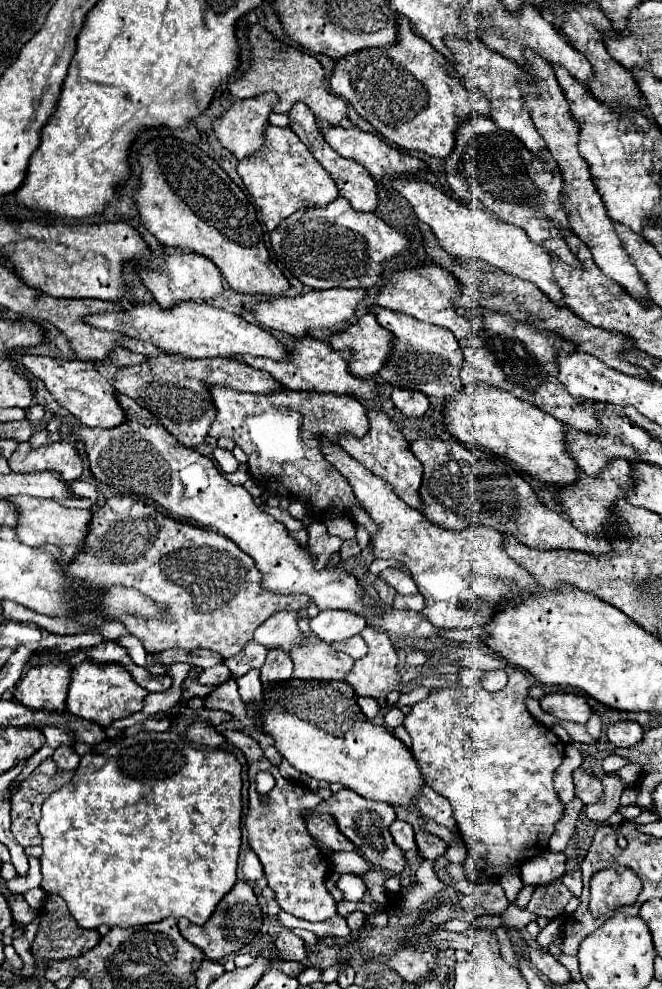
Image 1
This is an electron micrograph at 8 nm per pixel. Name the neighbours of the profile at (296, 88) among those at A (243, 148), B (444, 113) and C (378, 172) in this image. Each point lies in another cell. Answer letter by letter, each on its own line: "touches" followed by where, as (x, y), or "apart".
A: touches (259, 95)
B: touches (338, 95)
C: touches (334, 126)

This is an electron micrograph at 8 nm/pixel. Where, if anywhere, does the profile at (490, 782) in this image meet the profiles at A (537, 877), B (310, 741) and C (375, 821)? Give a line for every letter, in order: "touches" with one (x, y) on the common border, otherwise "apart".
A: touches (534, 855)
B: touches (419, 764)
C: apart

